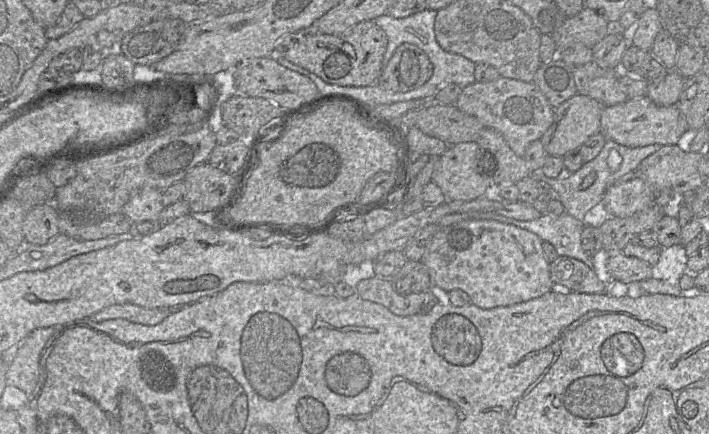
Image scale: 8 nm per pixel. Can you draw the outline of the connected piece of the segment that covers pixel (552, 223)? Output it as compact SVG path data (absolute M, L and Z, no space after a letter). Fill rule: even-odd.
M542 214L537 219L527 221L513 219L510 225L537 234L543 241L551 243L559 256L576 258L595 269L595 259L587 256L581 245L584 224L570 214Z

